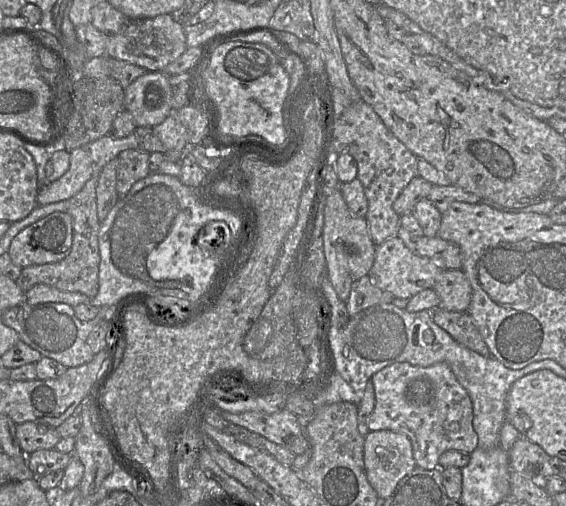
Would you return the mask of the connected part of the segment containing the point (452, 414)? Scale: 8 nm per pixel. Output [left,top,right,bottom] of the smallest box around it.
[367,362,478,470]

